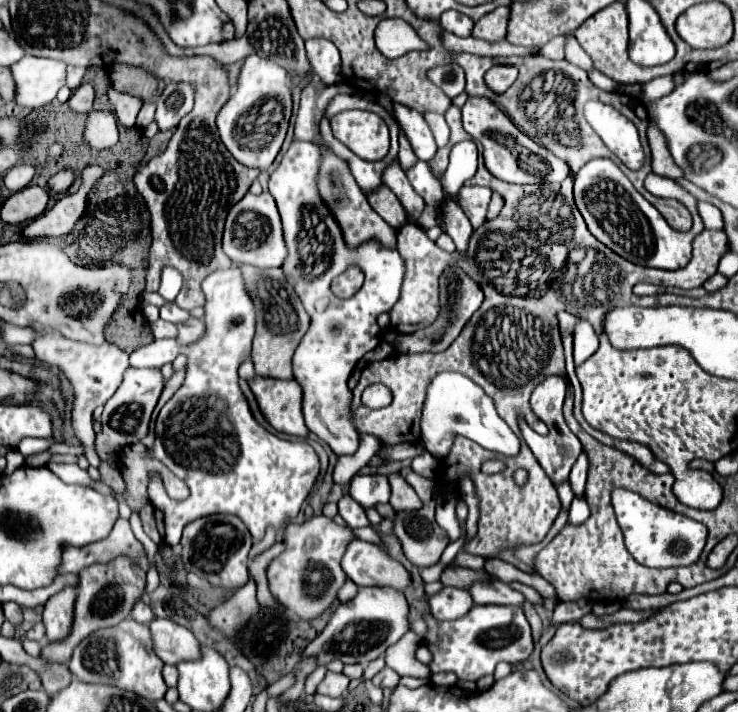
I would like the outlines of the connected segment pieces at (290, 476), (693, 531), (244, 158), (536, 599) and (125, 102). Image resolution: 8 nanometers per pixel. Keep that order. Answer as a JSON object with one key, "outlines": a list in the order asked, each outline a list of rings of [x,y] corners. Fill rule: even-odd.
{"outlines":[[[[234,265],[226,271],[216,271],[214,275],[206,277],[202,283],[202,291],[206,295],[204,337],[200,337],[190,345],[180,345],[176,339],[156,339],[154,343],[136,349],[130,355],[132,367],[156,367],[156,369],[174,361],[174,357],[178,357],[180,353],[188,357],[186,379],[182,387],[174,393],[174,397],[162,407],[156,423],[156,443],[150,449],[150,455],[166,463],[170,471],[180,479],[184,479],[186,485],[190,487],[190,497],[186,501],[172,501],[168,495],[156,495],[156,497],[150,495],[154,515],[156,515],[156,529],[168,547],[180,543],[180,535],[188,523],[214,513],[232,513],[240,517],[248,527],[248,531],[252,533],[254,541],[260,541],[268,525],[282,529],[298,515],[302,503],[306,501],[314,485],[314,477],[318,475],[316,451],[304,441],[284,441],[268,433],[252,417],[248,401],[240,391],[238,367],[250,357],[256,319],[254,319],[254,305],[248,299],[246,289],[242,287],[242,275],[238,267]]],[[[614,489],[612,505],[614,505],[616,517],[618,517],[620,529],[624,529],[626,549],[632,553],[632,557],[638,563],[642,563],[646,567],[686,567],[700,559],[700,553],[702,553],[702,549],[706,545],[706,537],[708,537],[708,529],[704,523],[698,523],[686,515],[680,515],[680,513],[674,513],[660,505],[654,505],[626,489]],[[678,539],[688,543],[688,549],[684,555],[672,555],[668,551],[670,543],[678,541]]],[[[250,55],[244,59],[236,91],[220,109],[216,125],[220,139],[232,153],[232,157],[244,167],[256,167],[262,171],[274,163],[284,143],[290,113],[292,113],[292,95],[288,89],[286,71],[282,71],[282,67],[278,67],[270,59]]],[[[516,581],[510,583],[510,587],[516,589],[516,591],[520,591],[520,593],[530,601],[530,603],[534,603],[534,605],[536,605],[536,603],[542,603],[540,593],[538,593],[534,587],[528,587],[528,585],[522,585],[522,583],[516,583]]],[[[110,85],[108,101],[110,101],[110,105],[114,108],[115,115],[120,124],[126,127],[135,126],[137,115],[142,107],[140,99],[120,93]]]]}

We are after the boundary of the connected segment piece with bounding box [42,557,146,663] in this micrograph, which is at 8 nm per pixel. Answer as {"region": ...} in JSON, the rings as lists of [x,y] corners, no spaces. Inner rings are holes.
{"region":[[[118,557],[106,565],[92,565],[80,573],[80,585],[78,585],[78,599],[74,609],[74,625],[72,633],[60,641],[60,643],[48,643],[42,649],[42,657],[54,663],[68,663],[74,647],[92,631],[98,631],[102,627],[118,625],[120,621],[130,617],[132,605],[138,601],[146,587],[146,573],[130,563],[126,557]]]}

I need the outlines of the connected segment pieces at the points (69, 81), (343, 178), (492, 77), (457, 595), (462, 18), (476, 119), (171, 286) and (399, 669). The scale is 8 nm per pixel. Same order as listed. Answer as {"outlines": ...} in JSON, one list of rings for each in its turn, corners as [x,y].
{"outlines":[[[[68,65],[66,71],[68,71],[68,73],[66,73],[66,85],[68,85],[72,91],[78,89],[78,87],[82,85],[82,77],[84,77],[86,69],[84,69],[84,67],[72,67],[72,65]]],[[[330,149],[322,151],[322,163],[320,163],[320,171],[318,171],[318,179],[316,179],[316,187],[318,193],[324,201],[324,205],[330,209],[330,213],[334,215],[334,219],[338,221],[338,225],[342,227],[342,235],[348,247],[360,247],[362,243],[376,239],[382,247],[386,249],[396,249],[396,229],[392,229],[368,203],[366,195],[360,191],[358,183],[354,181],[350,167],[344,163],[344,159],[336,157]]],[[[494,65],[485,76],[487,86],[495,93],[504,93],[516,81],[518,69],[512,65]]],[[[444,587],[440,593],[432,595],[428,601],[430,613],[438,621],[460,619],[462,615],[466,615],[470,611],[472,605],[474,605],[474,601],[472,601],[470,593],[466,589],[458,589],[458,587]]],[[[446,11],[440,17],[440,25],[442,25],[442,29],[446,29],[458,37],[470,37],[474,21],[466,19],[466,15],[462,15],[458,11]]],[[[468,97],[466,105],[462,107],[462,123],[472,139],[482,143],[486,169],[506,183],[558,183],[564,181],[570,173],[562,159],[524,135],[490,99]]],[[[170,267],[162,269],[158,293],[160,293],[164,299],[174,301],[180,289],[182,289],[182,275],[180,275],[180,271],[178,271],[178,269],[174,269],[174,267],[172,267],[172,269],[170,269]]],[[[408,631],[398,643],[386,649],[386,665],[392,667],[400,675],[412,675],[412,677],[424,677],[430,679],[432,671],[426,665],[416,659],[416,649],[420,647],[420,639],[414,631]]]]}

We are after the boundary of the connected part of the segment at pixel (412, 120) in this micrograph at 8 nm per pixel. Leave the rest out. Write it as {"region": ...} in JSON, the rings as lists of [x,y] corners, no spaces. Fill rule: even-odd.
{"region":[[[392,103],[392,113],[394,113],[396,123],[404,131],[406,139],[410,141],[414,153],[418,155],[418,159],[430,161],[436,153],[436,143],[434,143],[434,137],[428,129],[424,117],[418,111],[414,111],[412,107],[406,107],[400,103]]]}

